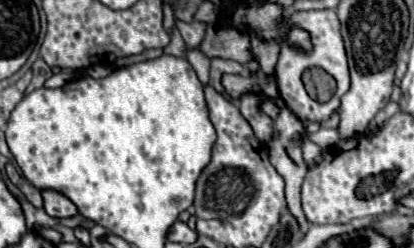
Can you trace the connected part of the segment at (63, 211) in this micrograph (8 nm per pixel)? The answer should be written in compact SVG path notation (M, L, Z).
M45 190L43 200L45 200L45 212L53 218L73 218L79 214L77 206L55 190Z

